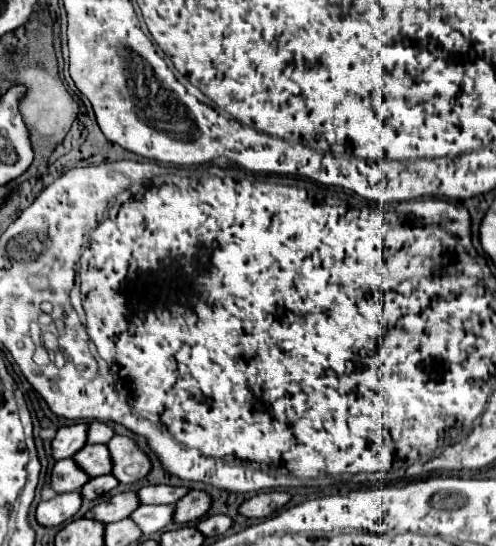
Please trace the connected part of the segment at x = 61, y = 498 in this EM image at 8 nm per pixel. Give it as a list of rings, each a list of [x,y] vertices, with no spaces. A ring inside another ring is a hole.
[[[79,491],[61,493],[49,501],[41,501],[37,507],[37,521],[45,527],[61,525],[75,517],[75,513],[81,507],[81,501],[83,501],[83,497]]]

